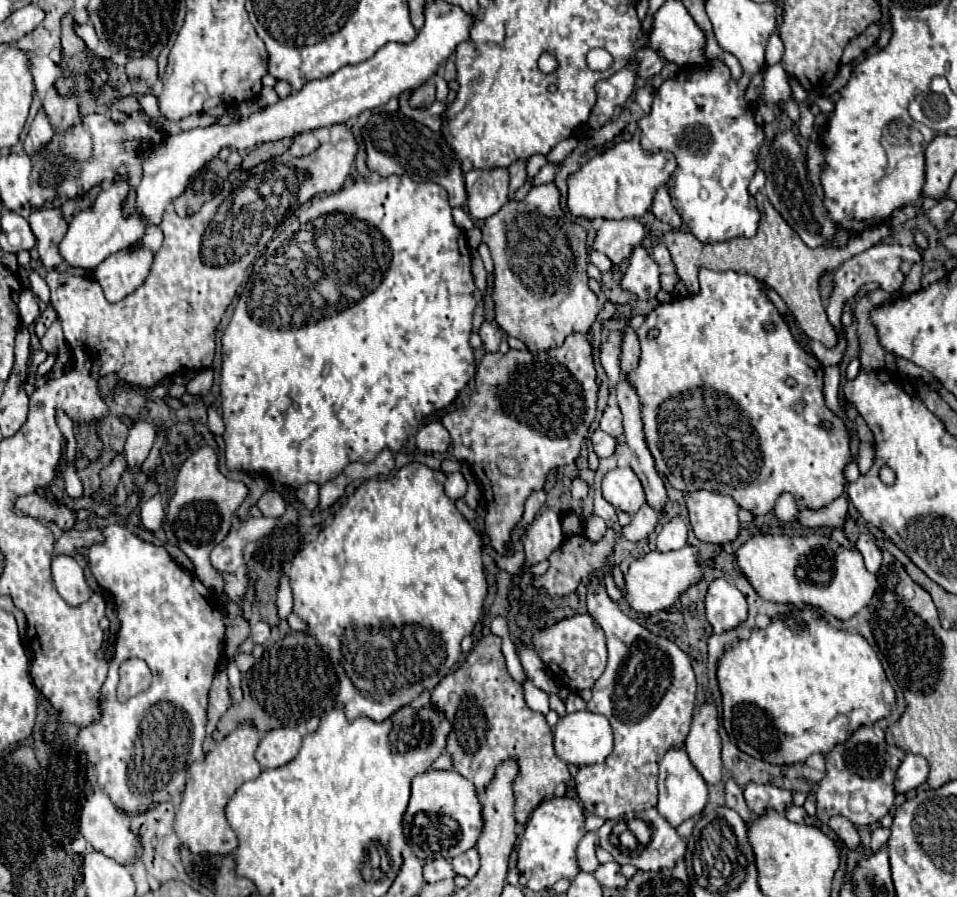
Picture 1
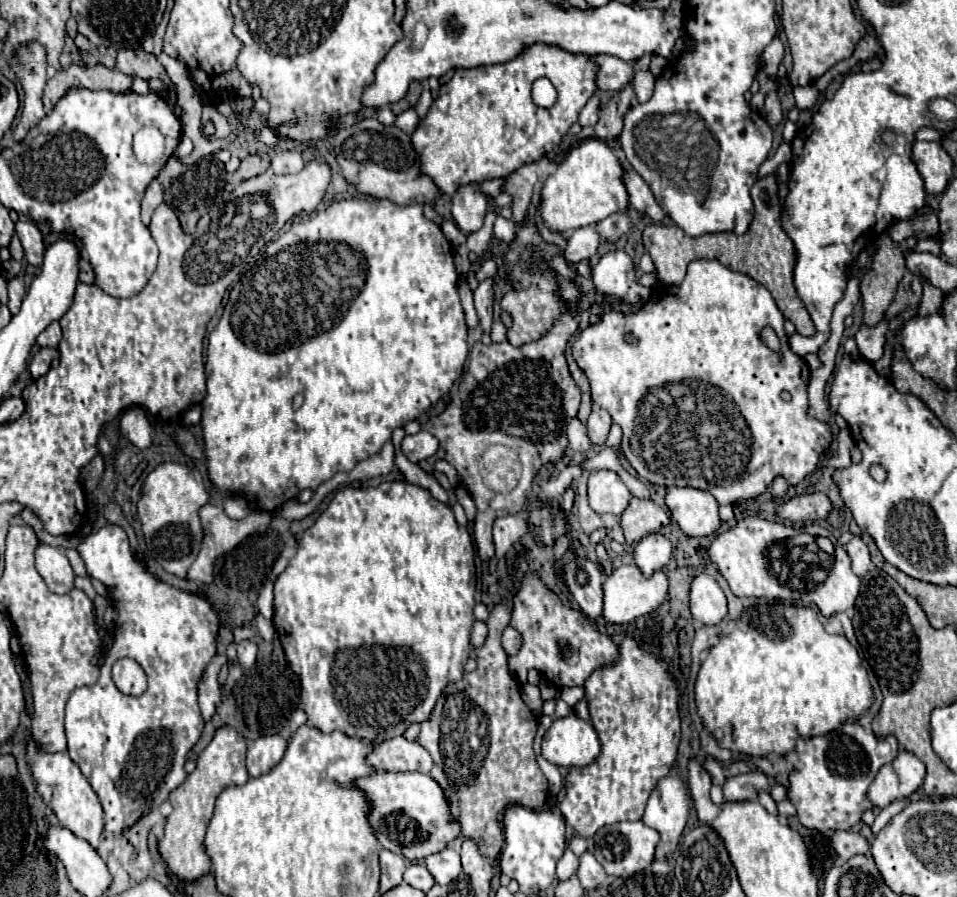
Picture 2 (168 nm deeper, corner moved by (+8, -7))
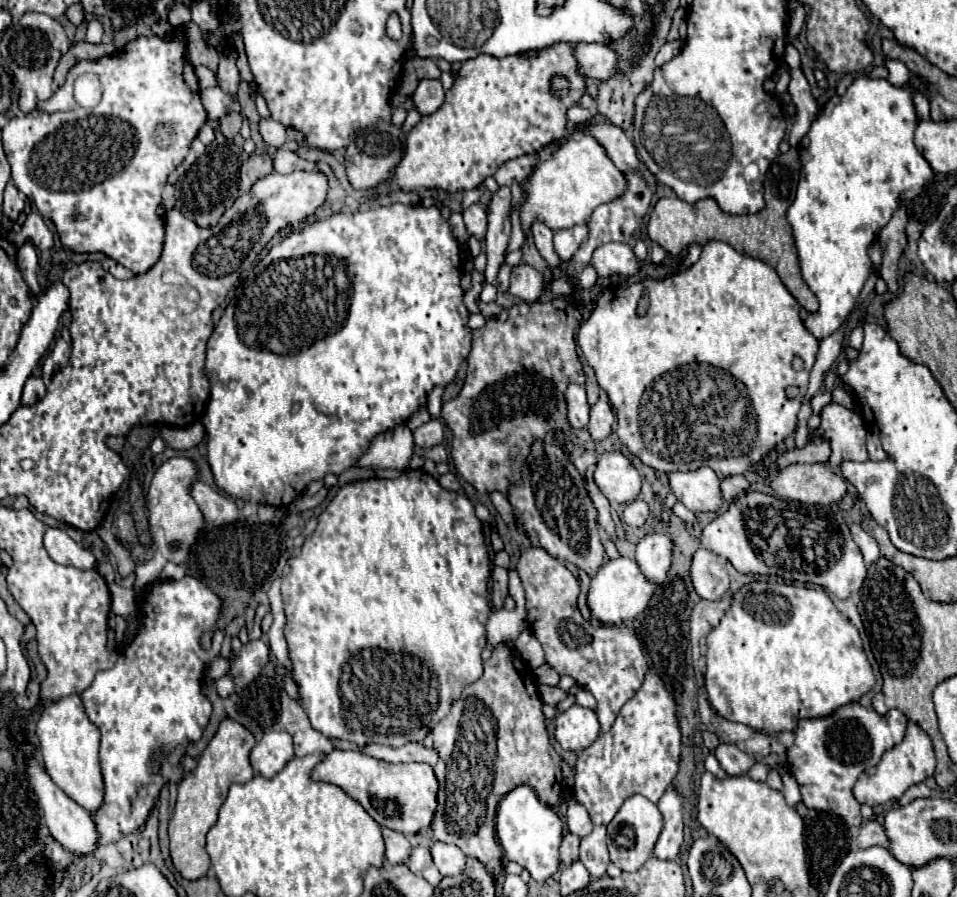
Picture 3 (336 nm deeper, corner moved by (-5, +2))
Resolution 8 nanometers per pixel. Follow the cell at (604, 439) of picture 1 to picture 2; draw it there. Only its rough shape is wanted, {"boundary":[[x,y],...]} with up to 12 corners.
{"boundary":[[573,418],[567,426],[569,448],[585,452],[591,448],[585,426]]}

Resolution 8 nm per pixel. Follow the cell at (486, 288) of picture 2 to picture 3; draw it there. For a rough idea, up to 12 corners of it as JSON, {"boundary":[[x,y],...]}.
{"boundary":[[510,187],[488,207],[486,283],[498,287],[510,241]]}

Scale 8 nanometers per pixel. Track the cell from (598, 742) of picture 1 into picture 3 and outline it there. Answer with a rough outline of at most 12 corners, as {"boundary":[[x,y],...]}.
{"boundary":[[572,705],[554,719],[554,739],[582,751],[600,735],[592,709]]}

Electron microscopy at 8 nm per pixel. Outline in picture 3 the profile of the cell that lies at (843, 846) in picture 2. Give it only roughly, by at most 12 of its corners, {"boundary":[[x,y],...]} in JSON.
{"boundary":[[876,819],[862,823],[860,849],[888,847],[888,837]]}

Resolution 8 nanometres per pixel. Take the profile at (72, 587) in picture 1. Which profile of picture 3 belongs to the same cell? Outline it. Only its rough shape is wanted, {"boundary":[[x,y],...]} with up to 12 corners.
{"boundary":[[48,527],[50,559],[82,571],[94,569],[94,555],[66,531]]}

